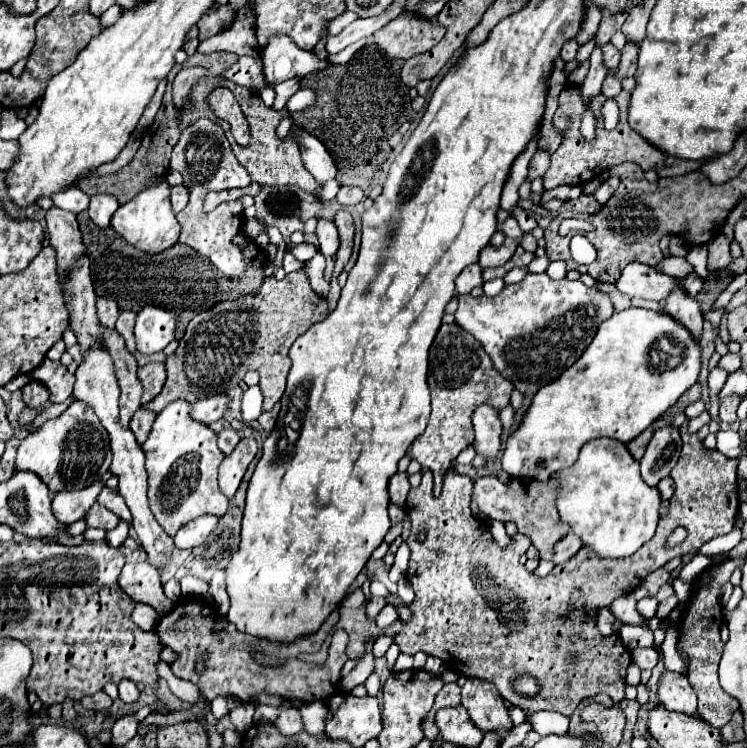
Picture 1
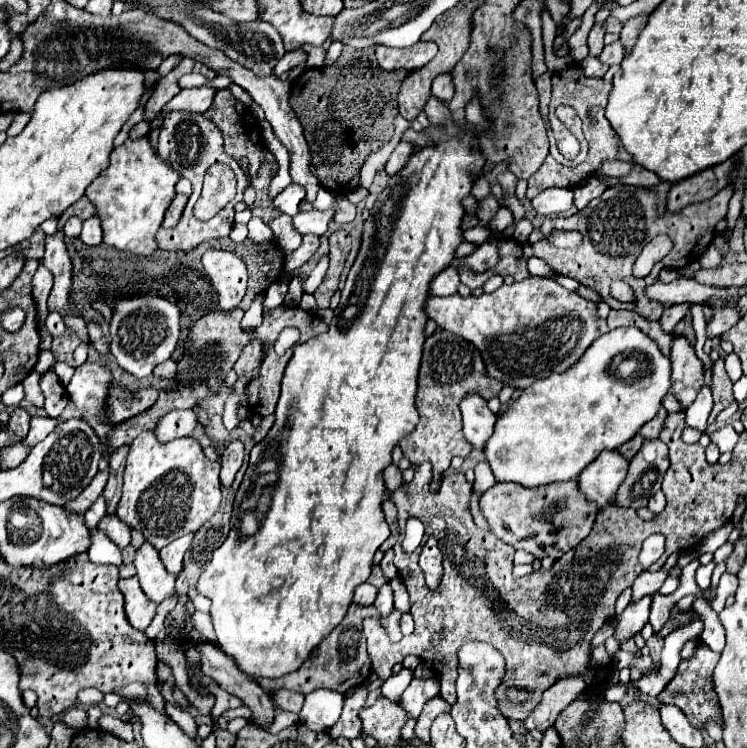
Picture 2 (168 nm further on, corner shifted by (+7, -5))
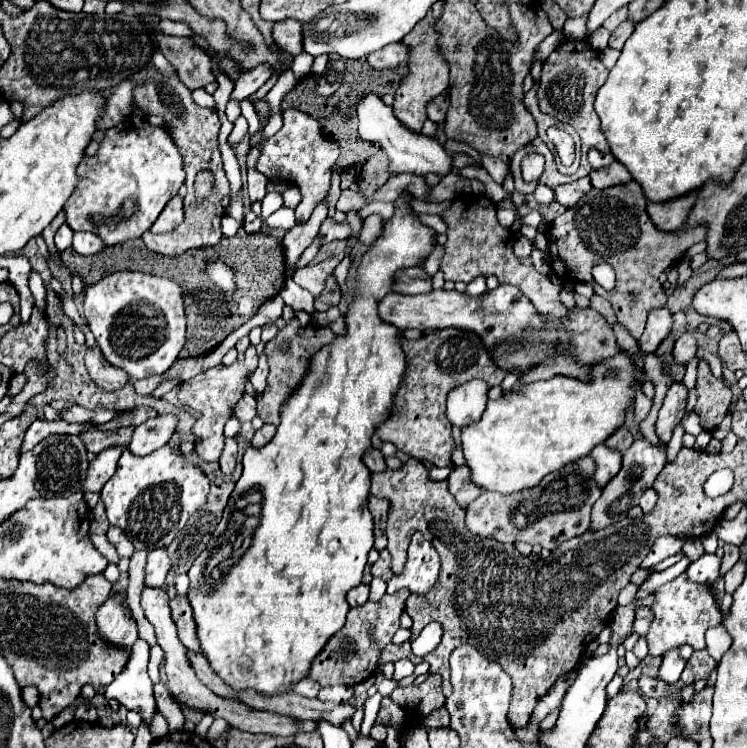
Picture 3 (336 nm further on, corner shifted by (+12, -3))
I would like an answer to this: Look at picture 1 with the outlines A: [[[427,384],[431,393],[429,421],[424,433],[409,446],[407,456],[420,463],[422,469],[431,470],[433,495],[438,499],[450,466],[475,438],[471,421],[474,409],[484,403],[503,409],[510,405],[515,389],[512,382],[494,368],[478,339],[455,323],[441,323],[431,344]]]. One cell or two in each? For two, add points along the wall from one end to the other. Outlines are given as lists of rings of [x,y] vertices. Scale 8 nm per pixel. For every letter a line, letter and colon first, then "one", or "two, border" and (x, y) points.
A: one

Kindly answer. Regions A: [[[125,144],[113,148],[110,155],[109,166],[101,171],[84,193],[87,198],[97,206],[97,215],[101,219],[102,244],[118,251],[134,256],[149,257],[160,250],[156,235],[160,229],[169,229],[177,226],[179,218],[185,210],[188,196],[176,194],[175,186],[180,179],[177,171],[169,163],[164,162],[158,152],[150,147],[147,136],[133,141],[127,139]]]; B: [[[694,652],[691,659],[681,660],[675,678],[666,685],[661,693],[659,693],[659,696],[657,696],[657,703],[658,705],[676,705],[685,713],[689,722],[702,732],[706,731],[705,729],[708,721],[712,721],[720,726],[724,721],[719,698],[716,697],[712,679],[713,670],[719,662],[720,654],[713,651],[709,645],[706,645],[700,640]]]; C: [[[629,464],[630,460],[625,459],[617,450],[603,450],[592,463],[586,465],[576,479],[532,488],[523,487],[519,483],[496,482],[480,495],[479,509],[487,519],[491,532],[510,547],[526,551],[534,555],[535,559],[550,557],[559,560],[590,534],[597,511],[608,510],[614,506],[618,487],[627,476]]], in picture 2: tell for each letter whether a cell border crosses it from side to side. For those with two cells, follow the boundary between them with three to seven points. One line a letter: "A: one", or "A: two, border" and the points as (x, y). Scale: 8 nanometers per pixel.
A: two, border (176, 194), (164, 210), (162, 228)
B: one
C: two, border (576, 479), (577, 490), (596, 511)

